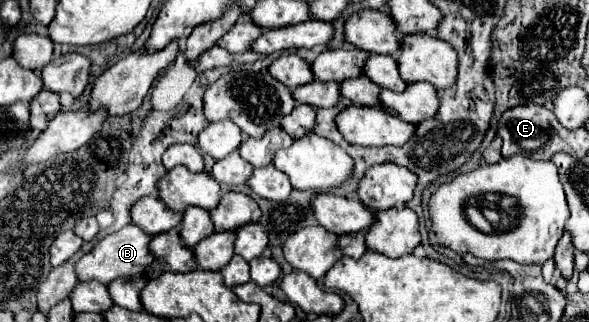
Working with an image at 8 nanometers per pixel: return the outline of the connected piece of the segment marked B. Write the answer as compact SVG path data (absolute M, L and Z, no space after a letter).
M128 224L122 230L108 234L104 240L96 242L96 246L76 262L78 280L100 280L102 284L110 284L116 278L132 278L142 274L144 268L152 262L152 254L148 252L148 240L152 240L150 234L146 234L134 224Z

